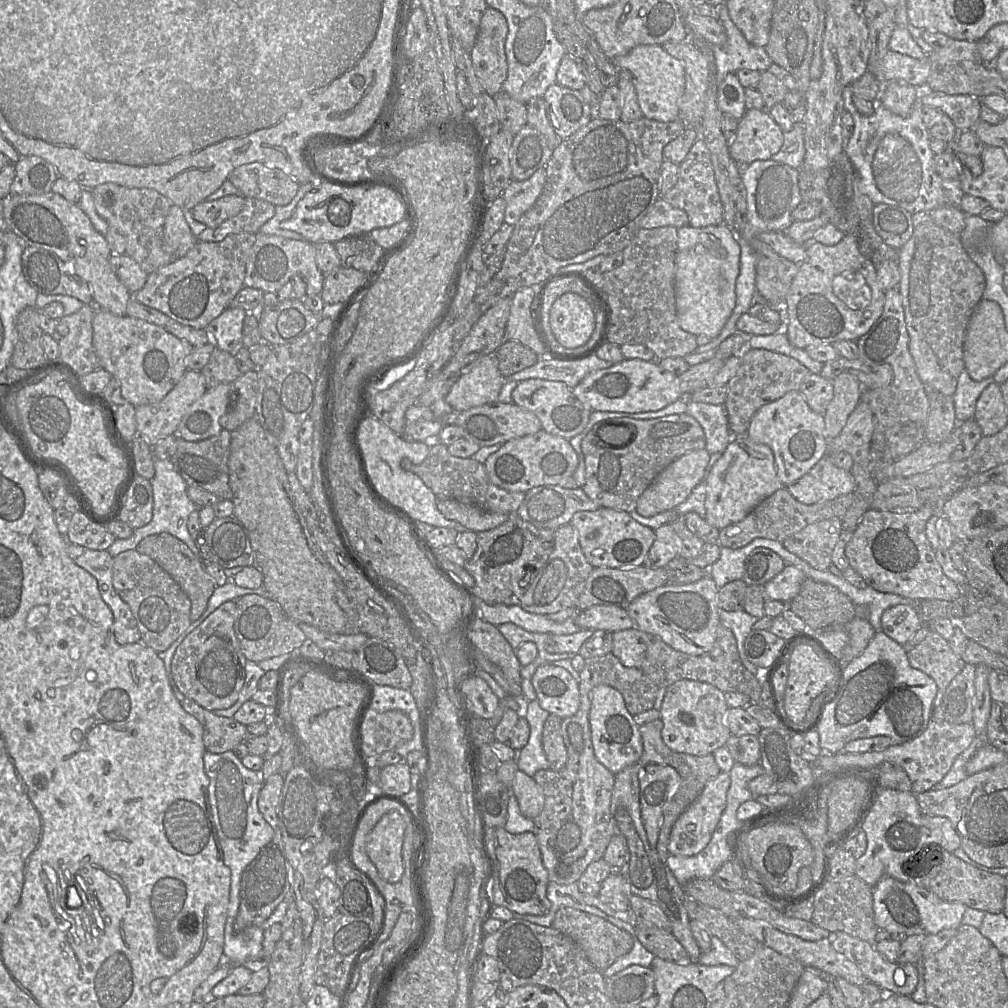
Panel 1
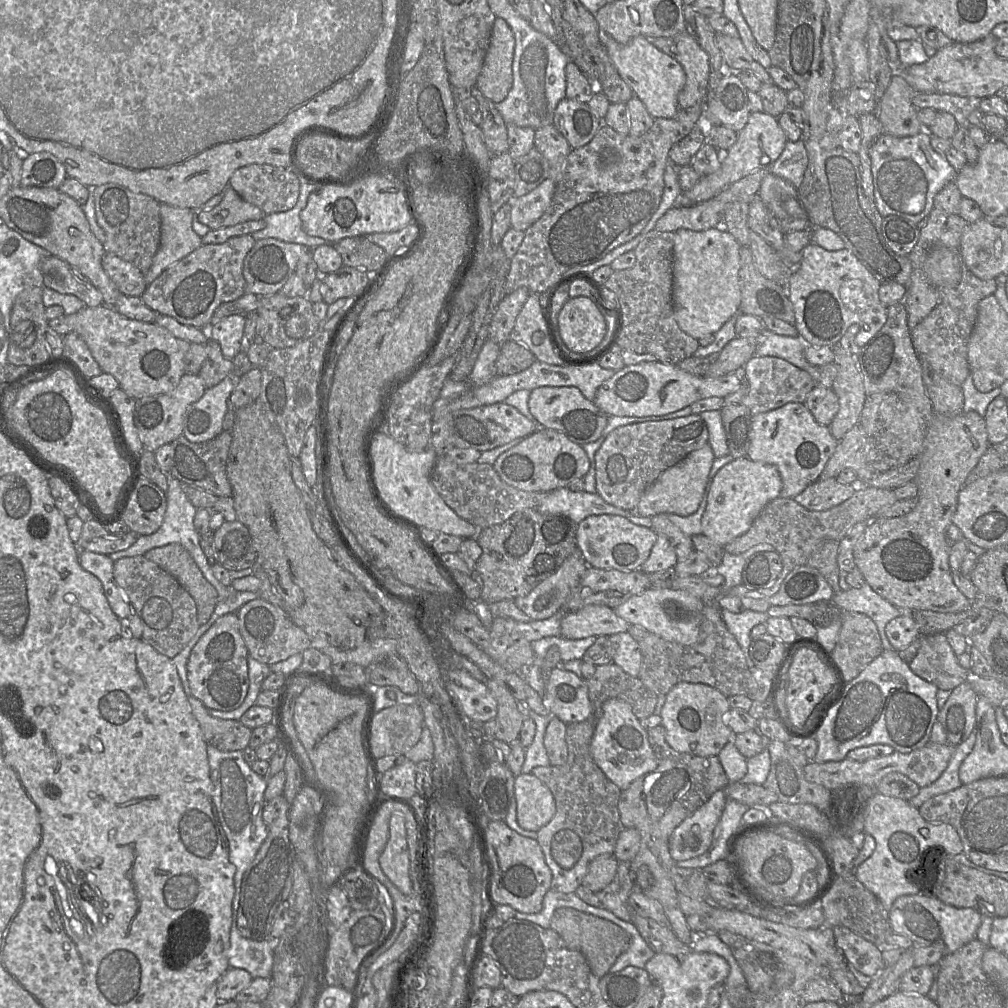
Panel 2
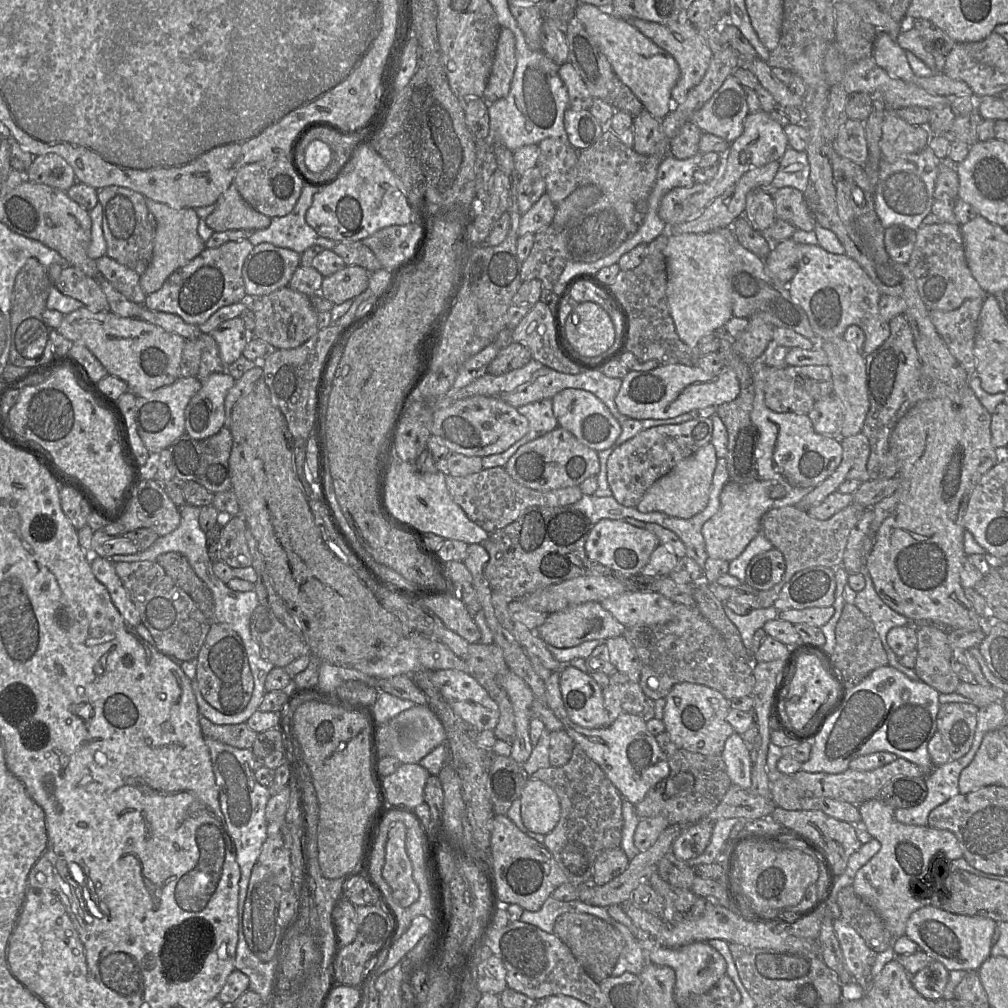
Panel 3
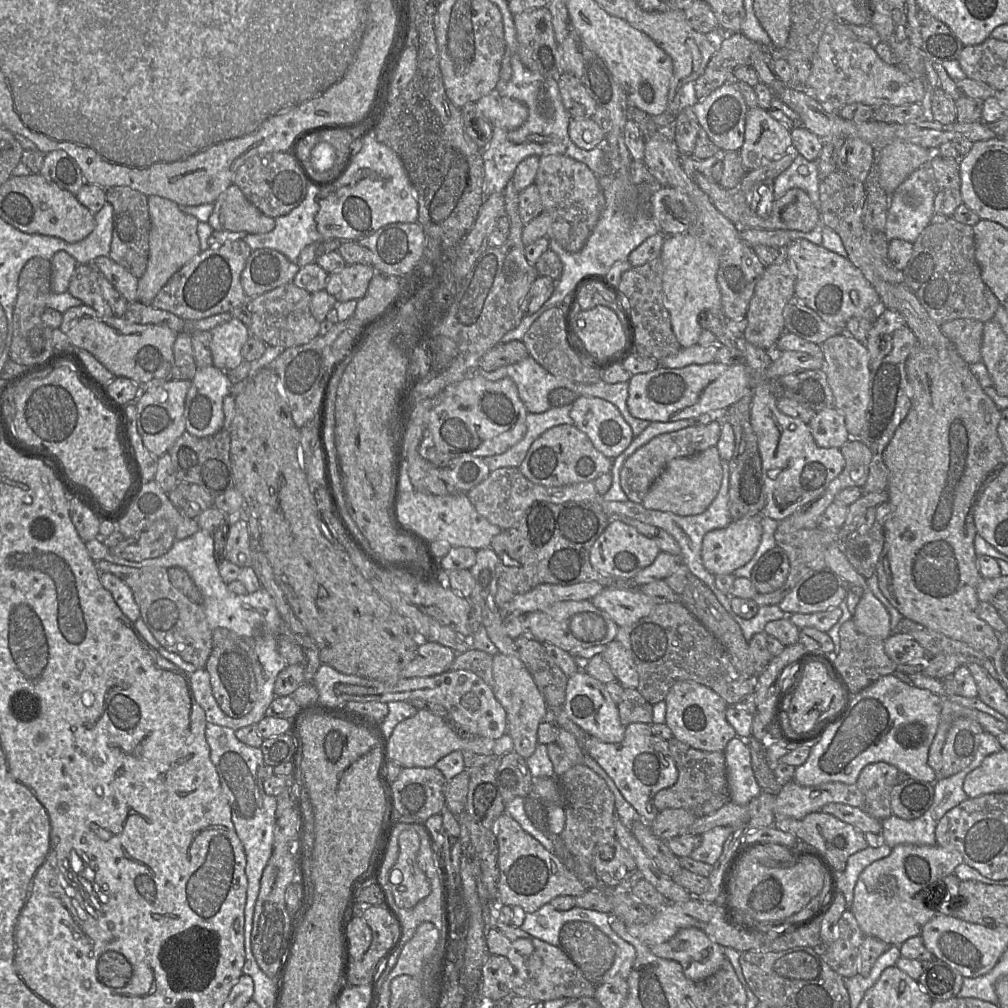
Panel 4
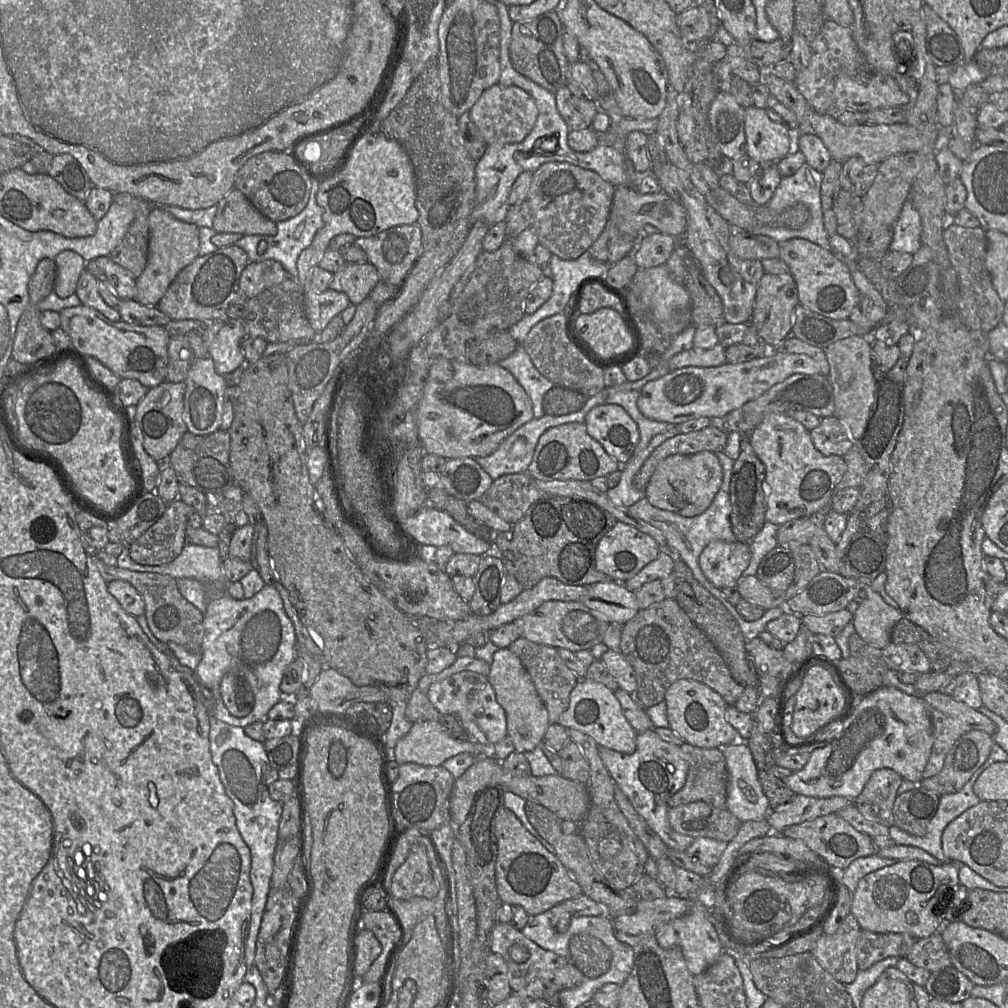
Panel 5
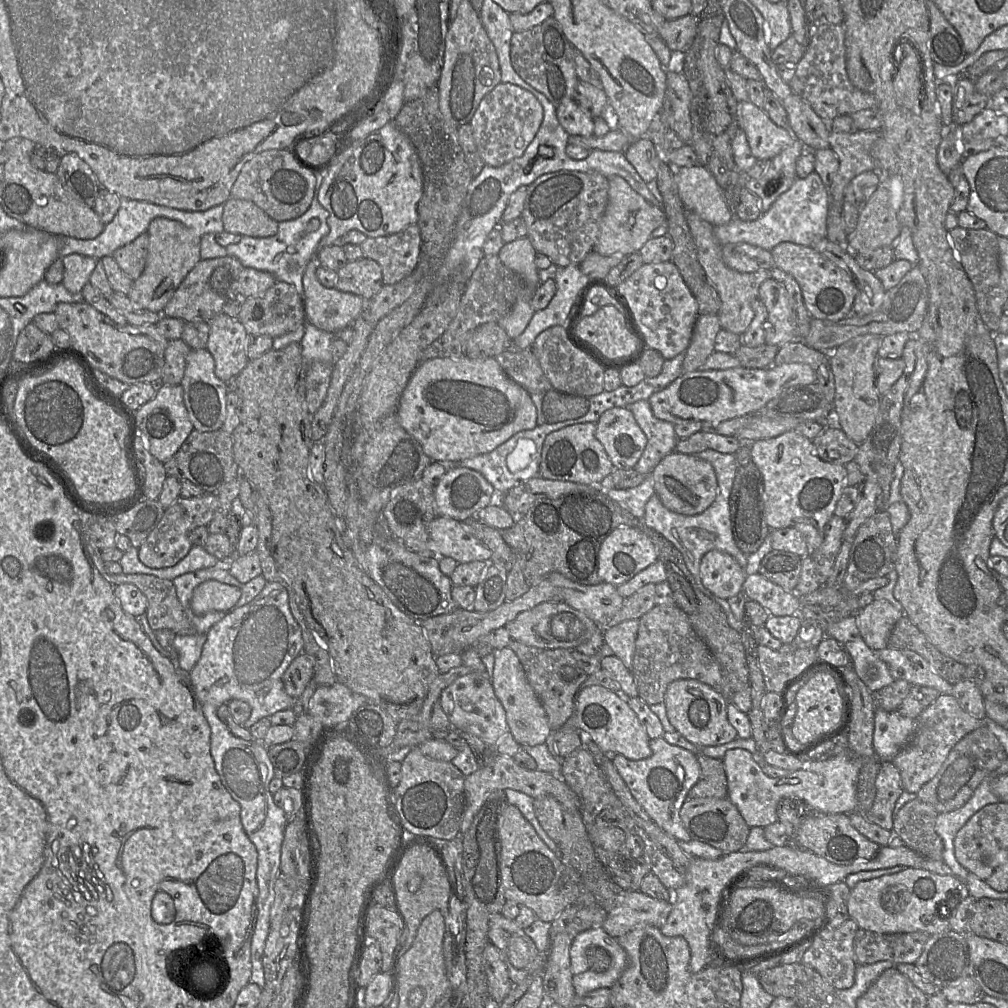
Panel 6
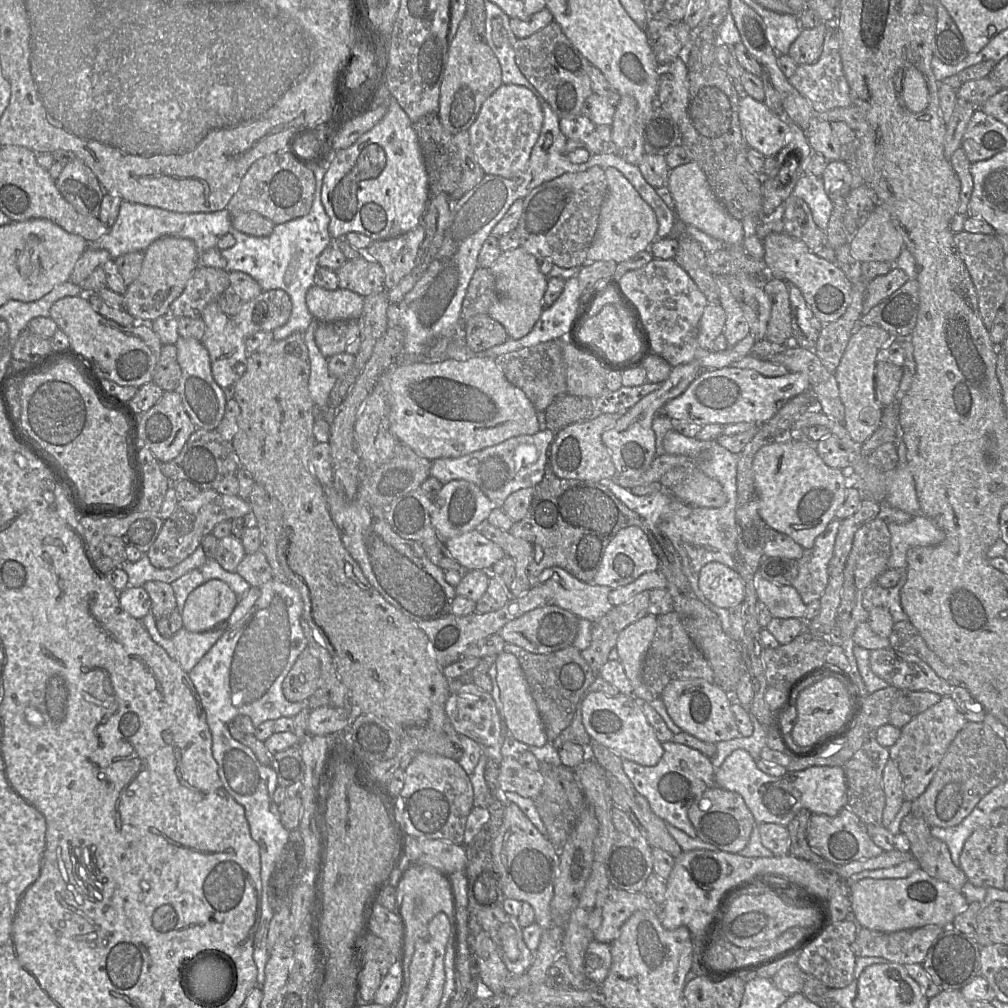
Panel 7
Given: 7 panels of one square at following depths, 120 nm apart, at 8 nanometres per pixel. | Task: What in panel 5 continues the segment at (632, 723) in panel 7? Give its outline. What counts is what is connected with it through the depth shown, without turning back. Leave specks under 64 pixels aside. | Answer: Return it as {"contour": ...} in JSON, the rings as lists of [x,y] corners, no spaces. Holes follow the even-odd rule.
{"contour":[[[581,678],[570,693],[569,706],[558,723],[567,729],[576,729],[592,737],[599,747],[606,747],[624,754],[635,752],[637,732],[623,714],[614,691],[604,684]]]}

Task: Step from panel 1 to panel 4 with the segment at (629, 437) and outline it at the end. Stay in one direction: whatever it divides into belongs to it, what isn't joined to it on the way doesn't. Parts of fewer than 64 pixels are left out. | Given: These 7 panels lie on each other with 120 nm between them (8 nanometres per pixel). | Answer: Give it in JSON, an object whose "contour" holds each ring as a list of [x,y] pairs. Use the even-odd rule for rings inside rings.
{"contour":[[[712,421],[701,426],[660,434],[630,455],[620,470],[620,485],[628,500],[641,503],[652,483],[660,476],[667,464],[675,458],[691,457],[710,447],[716,447],[721,434],[721,423]]]}

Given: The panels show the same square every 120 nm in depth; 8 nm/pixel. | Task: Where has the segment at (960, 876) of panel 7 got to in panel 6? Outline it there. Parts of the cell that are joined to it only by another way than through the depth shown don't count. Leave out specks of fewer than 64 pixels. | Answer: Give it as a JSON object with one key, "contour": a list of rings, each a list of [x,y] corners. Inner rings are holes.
{"contour":[[[919,798],[907,802],[895,815],[893,831],[904,842],[904,845],[918,854],[932,860],[943,860],[943,840],[935,831],[938,812],[935,808]]]}

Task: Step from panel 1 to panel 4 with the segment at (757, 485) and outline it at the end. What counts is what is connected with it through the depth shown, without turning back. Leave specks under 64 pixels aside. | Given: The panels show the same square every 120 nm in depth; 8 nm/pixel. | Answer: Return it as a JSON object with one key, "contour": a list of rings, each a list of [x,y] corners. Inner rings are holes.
{"contour":[[[762,515],[732,521],[727,527],[709,531],[702,541],[701,559],[704,567],[713,575],[733,574],[754,556],[762,536]]]}

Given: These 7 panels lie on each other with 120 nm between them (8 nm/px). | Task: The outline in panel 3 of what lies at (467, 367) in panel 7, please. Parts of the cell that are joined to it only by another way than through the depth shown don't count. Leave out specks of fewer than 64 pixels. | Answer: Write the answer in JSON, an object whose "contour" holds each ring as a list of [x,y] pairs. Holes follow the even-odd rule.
{"contour":[[[481,395],[437,408],[431,428],[431,434],[440,438],[452,453],[478,457],[503,453],[528,431],[528,420],[516,408],[498,398]]]}

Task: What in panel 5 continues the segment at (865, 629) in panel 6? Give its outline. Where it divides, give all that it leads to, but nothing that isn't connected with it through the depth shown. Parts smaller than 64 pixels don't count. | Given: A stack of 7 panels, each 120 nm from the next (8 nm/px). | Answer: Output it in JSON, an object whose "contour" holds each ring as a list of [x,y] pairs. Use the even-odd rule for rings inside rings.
{"contour":[[[868,584],[863,588],[866,598],[854,613],[856,633],[869,645],[884,649],[891,643],[891,632],[903,618],[899,608],[888,605]]]}

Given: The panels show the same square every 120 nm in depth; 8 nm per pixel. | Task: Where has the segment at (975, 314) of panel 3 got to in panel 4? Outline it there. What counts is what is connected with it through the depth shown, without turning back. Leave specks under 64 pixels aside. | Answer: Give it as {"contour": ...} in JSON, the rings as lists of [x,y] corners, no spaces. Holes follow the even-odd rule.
{"contour":[[[966,318],[946,321],[940,325],[944,335],[968,364],[981,361],[983,327],[981,321]]]}

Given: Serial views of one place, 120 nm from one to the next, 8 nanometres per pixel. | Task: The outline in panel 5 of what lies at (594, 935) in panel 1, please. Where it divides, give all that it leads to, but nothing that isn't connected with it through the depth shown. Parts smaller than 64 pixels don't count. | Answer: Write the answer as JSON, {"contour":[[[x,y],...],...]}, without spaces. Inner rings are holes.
{"contour":[[[579,933],[569,941],[569,958],[586,978],[596,978],[609,970],[612,953],[600,939]]]}

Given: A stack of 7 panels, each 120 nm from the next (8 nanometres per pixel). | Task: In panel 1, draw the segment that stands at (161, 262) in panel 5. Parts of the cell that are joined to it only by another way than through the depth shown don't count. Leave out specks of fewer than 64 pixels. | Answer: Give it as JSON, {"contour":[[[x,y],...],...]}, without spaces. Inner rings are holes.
{"contour":[[[172,205],[164,223],[165,251],[175,257],[185,256],[197,242],[188,223],[183,209]]]}

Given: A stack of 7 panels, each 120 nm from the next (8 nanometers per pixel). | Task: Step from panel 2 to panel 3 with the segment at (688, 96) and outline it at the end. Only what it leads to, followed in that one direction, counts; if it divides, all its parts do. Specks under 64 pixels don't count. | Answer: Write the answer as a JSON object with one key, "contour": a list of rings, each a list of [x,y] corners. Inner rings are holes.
{"contour":[[[633,17],[622,19],[627,19],[627,21],[636,27],[644,36],[667,51],[675,59],[680,68],[680,76],[671,91],[671,98],[673,105],[683,103],[686,100],[689,91],[699,84],[704,77],[713,56],[711,49],[699,36],[694,25],[686,18],[679,19],[678,21],[667,25]]]}

